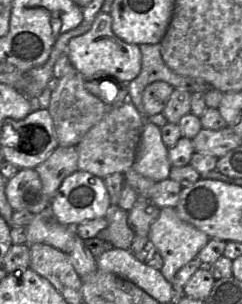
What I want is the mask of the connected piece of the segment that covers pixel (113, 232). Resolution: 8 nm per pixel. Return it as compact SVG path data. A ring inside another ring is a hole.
M111 205L105 218L108 225L97 234L97 237L109 242L114 248L129 250L135 233L128 226L128 211L118 205Z

